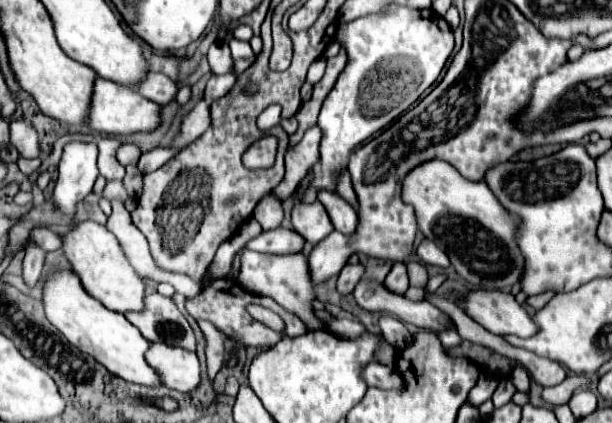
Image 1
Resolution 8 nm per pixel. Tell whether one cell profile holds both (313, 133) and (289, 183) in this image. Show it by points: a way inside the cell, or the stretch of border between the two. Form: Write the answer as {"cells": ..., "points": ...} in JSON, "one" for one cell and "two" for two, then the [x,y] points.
{"cells":"one","points":[[297,158]]}

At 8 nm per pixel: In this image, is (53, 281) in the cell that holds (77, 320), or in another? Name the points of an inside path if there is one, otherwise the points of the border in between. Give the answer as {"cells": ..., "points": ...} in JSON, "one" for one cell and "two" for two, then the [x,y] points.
{"cells":"one","points":[[70,301]]}

